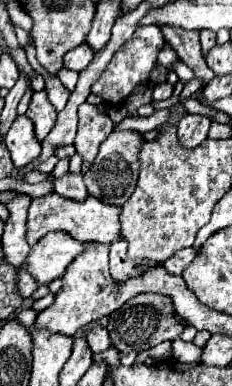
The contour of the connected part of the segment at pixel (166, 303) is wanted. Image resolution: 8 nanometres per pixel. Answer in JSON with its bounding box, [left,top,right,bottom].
[109,293,185,353]

